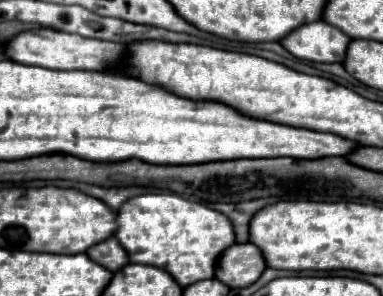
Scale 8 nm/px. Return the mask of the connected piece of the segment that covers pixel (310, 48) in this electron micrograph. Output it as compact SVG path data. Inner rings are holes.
M324 20L300 26L280 40L290 54L312 62L344 62L350 42L350 36Z

